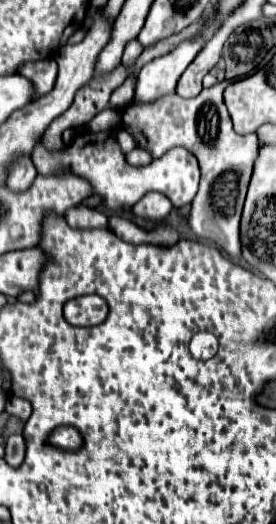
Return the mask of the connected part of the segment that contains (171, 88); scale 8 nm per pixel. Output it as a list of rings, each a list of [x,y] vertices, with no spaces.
[[[208,38],[186,40],[186,42],[178,44],[178,48],[172,50],[170,54],[166,54],[164,58],[156,58],[156,60],[148,62],[146,66],[142,66],[142,70],[136,78],[134,102],[148,104],[162,96],[174,94],[182,72],[188,68],[188,64],[202,50],[206,40]]]

